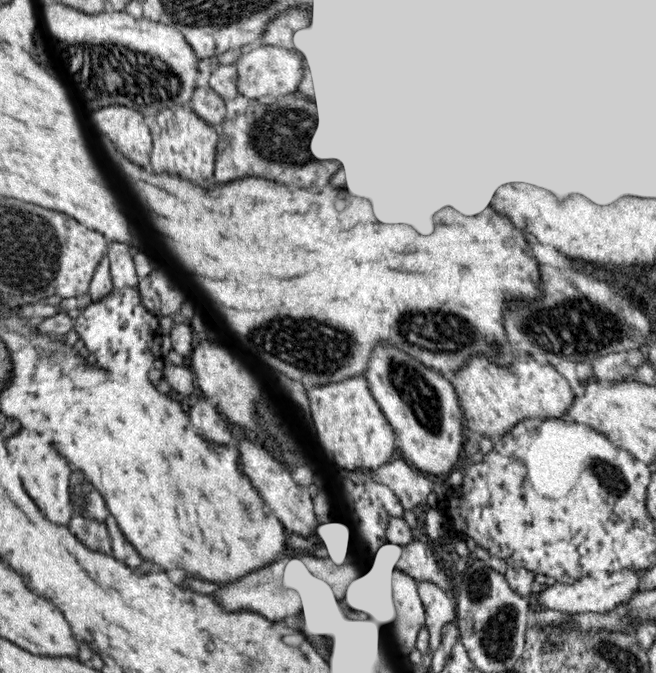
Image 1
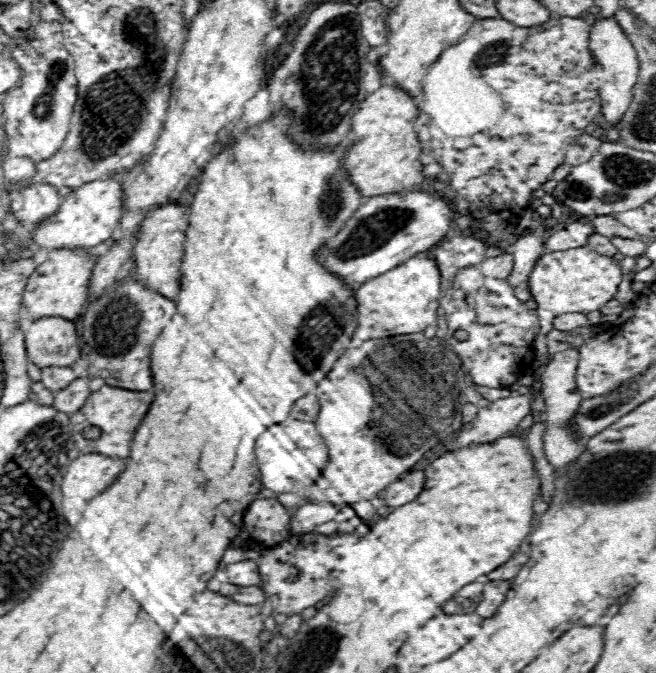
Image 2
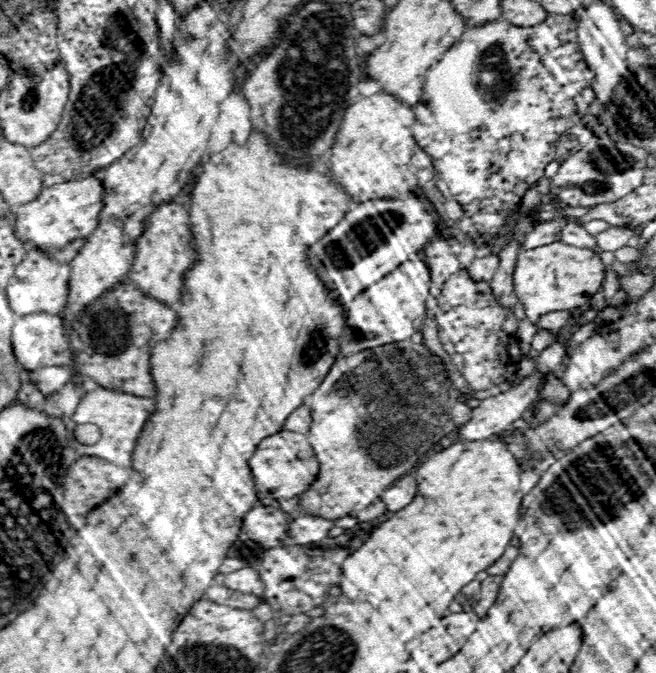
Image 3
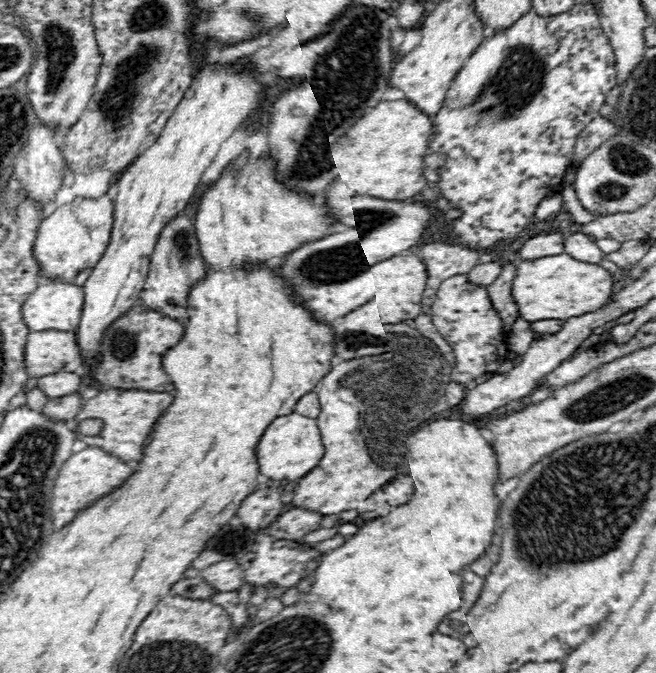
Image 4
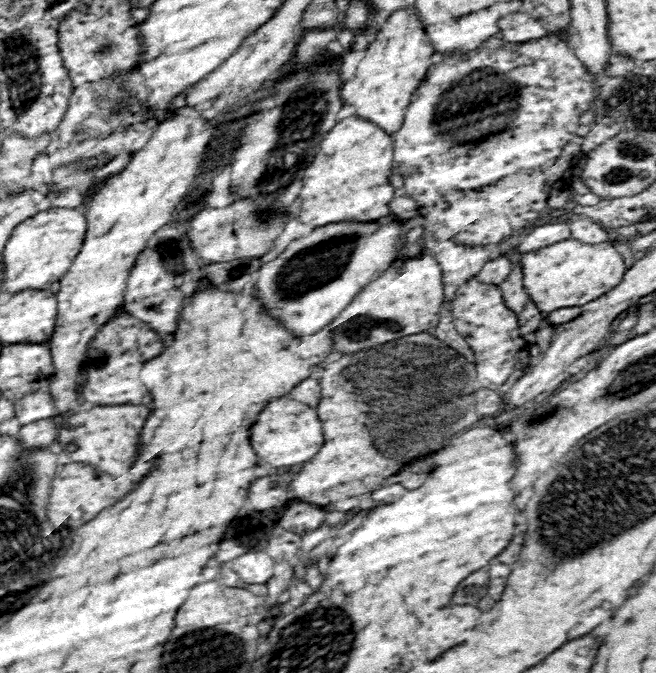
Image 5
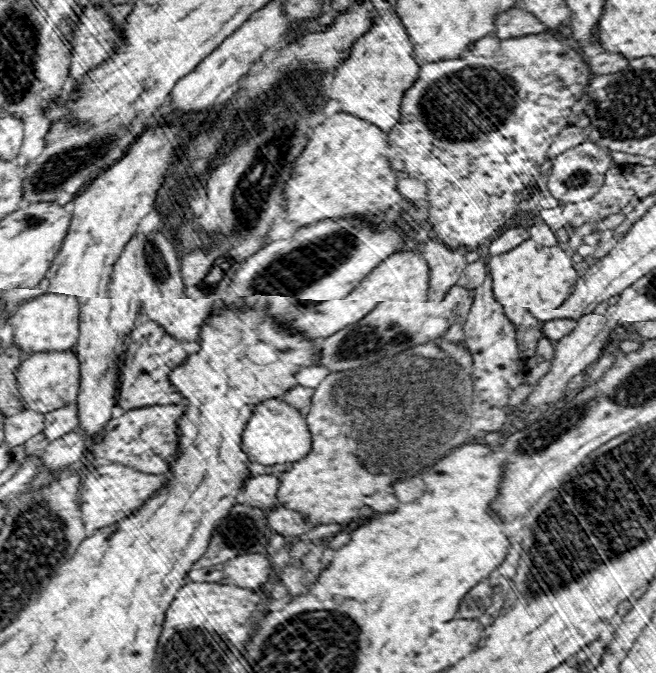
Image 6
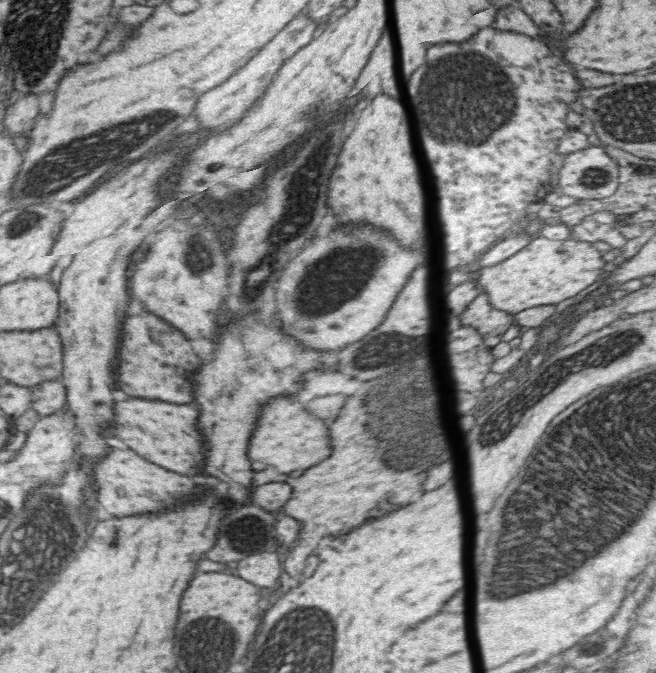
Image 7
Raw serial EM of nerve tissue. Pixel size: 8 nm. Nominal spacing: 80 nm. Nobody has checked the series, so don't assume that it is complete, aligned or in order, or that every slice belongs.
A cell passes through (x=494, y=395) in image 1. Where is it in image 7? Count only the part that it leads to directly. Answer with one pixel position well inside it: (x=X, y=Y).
(x=379, y=174)

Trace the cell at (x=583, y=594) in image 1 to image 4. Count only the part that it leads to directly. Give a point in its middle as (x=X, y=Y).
(x=622, y=21)

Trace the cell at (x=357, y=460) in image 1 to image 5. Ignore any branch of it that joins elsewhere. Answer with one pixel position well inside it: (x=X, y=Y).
(x=410, y=299)

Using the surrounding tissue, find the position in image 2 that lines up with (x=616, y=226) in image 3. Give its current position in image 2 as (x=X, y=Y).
(x=631, y=234)

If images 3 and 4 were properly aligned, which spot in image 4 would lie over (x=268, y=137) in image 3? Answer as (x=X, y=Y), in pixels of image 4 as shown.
(x=292, y=146)

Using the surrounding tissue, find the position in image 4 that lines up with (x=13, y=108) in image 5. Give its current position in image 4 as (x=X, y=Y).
(x=46, y=78)

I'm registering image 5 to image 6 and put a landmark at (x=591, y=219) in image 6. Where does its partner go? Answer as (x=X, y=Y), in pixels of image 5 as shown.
(x=638, y=212)

